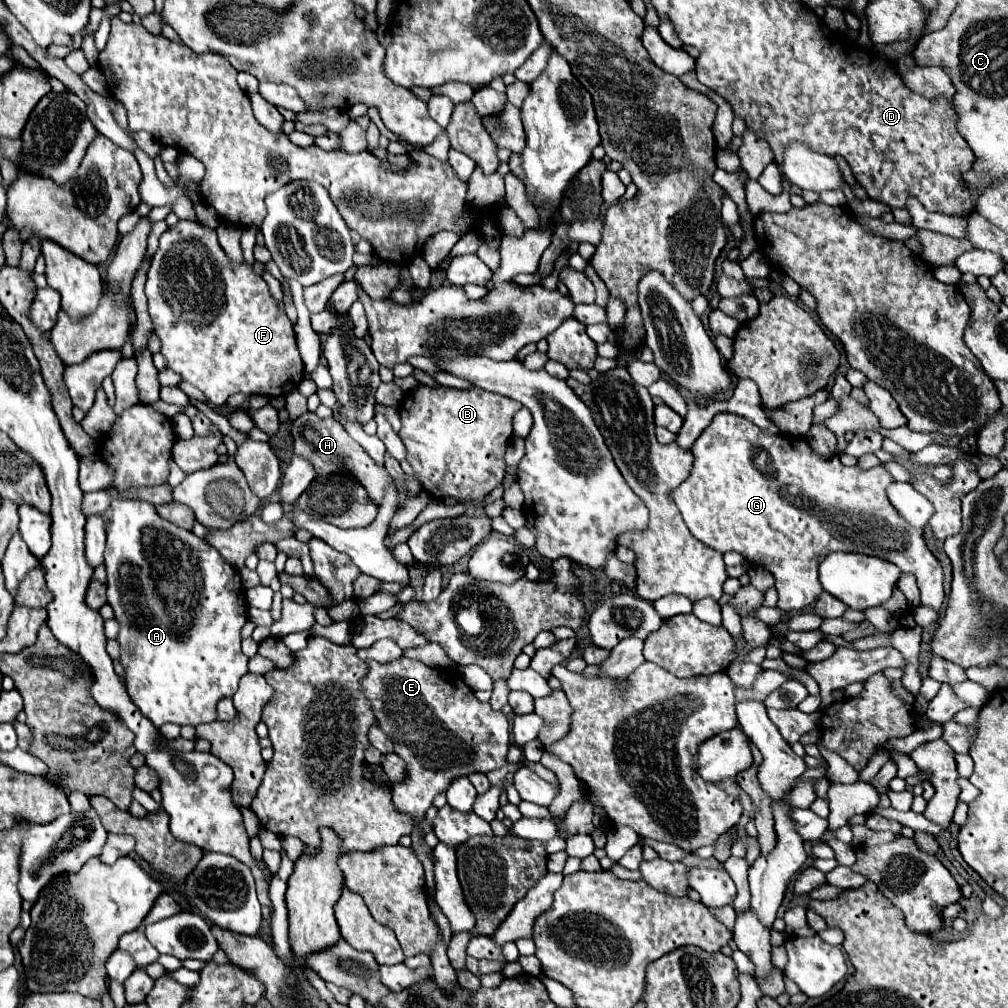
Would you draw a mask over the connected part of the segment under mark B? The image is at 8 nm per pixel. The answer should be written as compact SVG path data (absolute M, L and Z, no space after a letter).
M425 387L413 389L401 401L399 413L403 429L399 437L407 447L409 465L421 475L425 491L435 499L465 499L465 497L483 497L495 489L505 475L505 449L507 441L513 435L513 415L521 409L517 401L511 401L503 395L471 387L471 389L451 389L451 387Z

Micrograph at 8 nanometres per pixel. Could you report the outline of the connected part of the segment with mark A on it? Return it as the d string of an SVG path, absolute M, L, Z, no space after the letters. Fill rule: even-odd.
M115 499L103 515L89 515L85 525L85 551L93 567L103 563L105 551L107 603L113 607L119 623L119 663L125 669L127 693L137 709L151 719L155 727L165 723L199 725L215 721L219 699L233 697L239 679L247 673L249 661L241 651L241 629L247 621L247 603L239 571L223 561L219 551L205 539L161 519L155 507L145 501Z

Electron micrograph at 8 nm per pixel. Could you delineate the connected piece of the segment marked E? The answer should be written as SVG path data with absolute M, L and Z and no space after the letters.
M399 657L395 663L367 661L367 673L361 679L363 695L369 699L377 725L393 741L395 753L407 763L403 781L391 787L393 805L399 813L413 817L415 831L411 833L411 849L425 869L427 893L435 893L431 847L423 839L423 815L433 805L439 793L457 777L473 773L489 773L507 765L511 745L511 727L503 711L479 703L475 693L455 673L431 669L423 661Z

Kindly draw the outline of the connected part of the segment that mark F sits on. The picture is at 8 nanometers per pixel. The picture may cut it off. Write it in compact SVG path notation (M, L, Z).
M177 221L177 225L169 227L161 235L159 249L153 255L145 295L153 331L161 339L161 355L167 359L167 367L181 375L183 381L195 385L213 405L223 405L235 393L287 395L303 381L303 361L295 345L291 321L275 305L261 275L249 263L233 263L225 255L215 229L199 221Z

